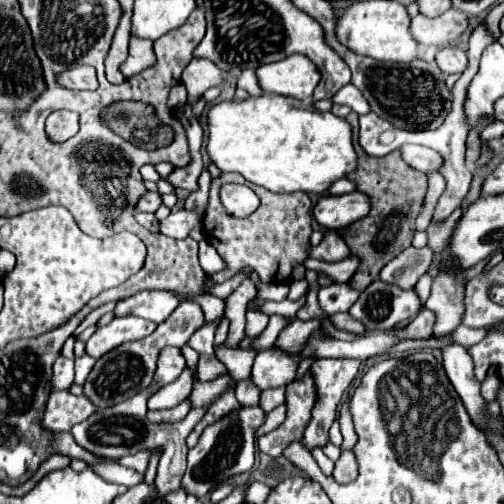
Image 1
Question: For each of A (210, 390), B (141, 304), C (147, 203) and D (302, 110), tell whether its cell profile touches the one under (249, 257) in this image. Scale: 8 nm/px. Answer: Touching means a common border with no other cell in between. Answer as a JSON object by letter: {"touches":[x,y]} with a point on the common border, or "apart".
{"A":"apart","B":"apart","C":"apart","D":{"touches":[263,186]}}

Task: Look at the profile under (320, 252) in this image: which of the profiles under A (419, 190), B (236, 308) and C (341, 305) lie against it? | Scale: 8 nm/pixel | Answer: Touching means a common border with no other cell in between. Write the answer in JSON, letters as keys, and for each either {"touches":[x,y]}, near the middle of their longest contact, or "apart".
{"A":{"touches":[346,244]},"B":"apart","C":"apart"}

